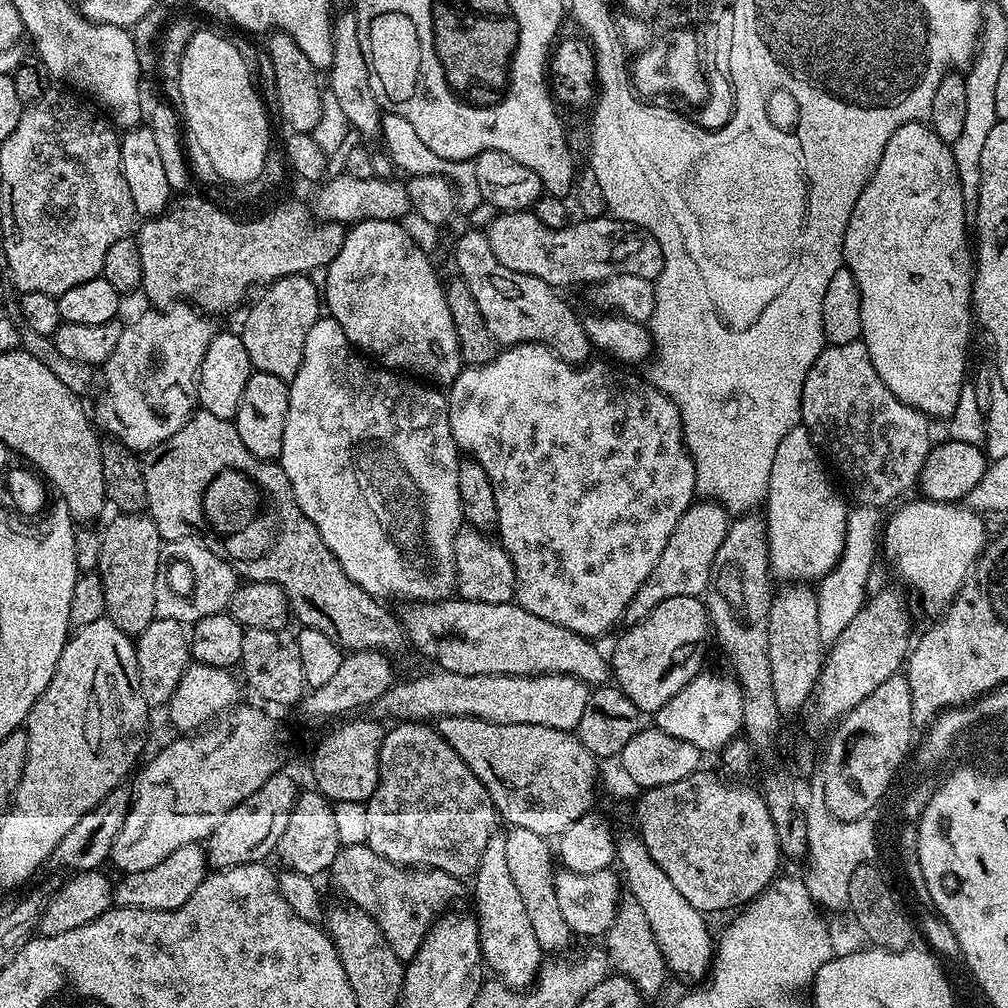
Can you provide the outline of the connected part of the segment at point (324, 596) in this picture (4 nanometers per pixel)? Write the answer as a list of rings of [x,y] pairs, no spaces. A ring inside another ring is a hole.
[[[203,410],[193,411],[191,418],[182,426],[182,430],[170,434],[170,438],[166,438],[166,442],[162,442],[158,446],[151,448],[149,452],[143,453],[142,463],[144,465],[144,481],[146,482],[146,498],[148,499],[146,512],[147,515],[151,516],[154,526],[158,526],[158,534],[161,541],[186,540],[189,538],[200,538],[205,535],[203,532],[208,528],[208,512],[204,509],[204,499],[207,498],[208,487],[212,484],[212,525],[208,528],[208,536],[206,535],[208,547],[233,565],[239,566],[238,572],[241,577],[248,580],[265,580],[266,582],[274,582],[278,586],[282,586],[282,590],[288,596],[288,606],[291,615],[294,617],[295,623],[297,620],[297,625],[313,628],[314,630],[322,630],[322,634],[326,634],[326,638],[330,638],[339,648],[343,648],[348,652],[361,652],[362,650],[374,648],[377,652],[395,654],[403,644],[405,646],[405,627],[401,617],[399,615],[395,616],[388,609],[391,607],[387,603],[378,601],[370,594],[366,594],[366,590],[362,590],[362,586],[355,584],[344,573],[338,558],[334,558],[334,554],[326,546],[326,542],[322,542],[322,534],[318,534],[314,522],[310,522],[310,518],[306,518],[306,514],[302,514],[302,510],[294,498],[294,490],[290,486],[290,482],[280,468],[279,463],[270,460],[260,461],[257,456],[250,454],[250,450],[246,450],[246,445],[242,443],[242,438],[238,438],[238,430],[232,420],[223,420],[216,417],[215,414],[210,414]]]

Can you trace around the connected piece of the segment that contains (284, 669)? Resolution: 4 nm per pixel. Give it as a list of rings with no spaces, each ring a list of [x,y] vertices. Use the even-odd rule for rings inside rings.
[[[244,630],[242,658],[238,665],[244,671],[243,679],[264,700],[272,704],[299,705],[306,695],[308,683],[306,674],[302,674],[302,658],[298,654],[298,642],[288,630]]]

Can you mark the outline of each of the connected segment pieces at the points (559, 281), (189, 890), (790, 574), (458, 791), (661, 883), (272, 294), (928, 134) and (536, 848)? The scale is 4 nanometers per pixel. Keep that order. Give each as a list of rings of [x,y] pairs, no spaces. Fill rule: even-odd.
[[[535,211],[500,212],[489,222],[486,235],[494,258],[518,274],[542,278],[553,289],[563,289],[563,284],[576,284],[579,280],[599,282],[611,276],[632,274],[655,278],[664,269],[664,249],[648,233],[611,214],[595,218],[580,218],[563,228],[546,226],[536,217]]]
[[[187,844],[170,858],[162,858],[158,866],[150,866],[150,870],[138,870],[121,875],[114,888],[114,900],[121,908],[149,908],[150,910],[174,910],[182,906],[198,890],[198,886],[209,875],[207,851],[200,844]]]
[[[803,426],[792,428],[774,453],[766,497],[766,519],[768,557],[777,581],[819,582],[840,561],[846,542],[849,505],[844,504],[843,498],[836,493],[823,463],[812,436]]]
[[[396,722],[393,728],[389,727],[384,733],[384,741],[380,747],[380,781],[374,790],[374,794],[367,800],[367,843],[378,854],[382,854],[384,858],[401,866],[410,868],[437,868],[446,874],[457,878],[471,877],[475,873],[482,854],[485,853],[486,844],[492,835],[498,832],[496,820],[498,821],[498,813],[494,802],[490,798],[490,794],[486,790],[486,786],[482,786],[482,782],[470,770],[470,766],[466,764],[450,746],[450,742],[446,742],[440,737],[439,731],[435,727],[429,726],[424,722]]]
[[[635,831],[619,833],[616,836],[616,860],[618,861],[618,868],[620,864],[619,871],[622,873],[627,891],[628,888],[632,891],[629,892],[631,899],[637,900],[642,906],[642,910],[646,910],[646,919],[650,922],[650,930],[654,930],[656,941],[662,950],[662,958],[664,963],[668,965],[669,973],[673,977],[681,976],[684,980],[701,979],[700,981],[703,981],[709,975],[714,959],[714,932],[712,936],[707,922],[704,921],[707,920],[705,913],[698,911],[690,902],[686,902],[686,898],[674,886],[674,882],[670,882],[670,878],[666,878],[666,870],[662,870],[658,866],[658,862],[654,862],[654,858],[650,858],[646,846],[638,839]]]
[[[308,274],[283,276],[263,289],[256,305],[244,320],[244,329],[238,334],[250,354],[250,362],[257,372],[274,374],[274,378],[292,381],[302,366],[306,350],[306,334],[310,326],[322,316],[322,292]]]
[[[910,122],[906,126],[898,126],[894,134],[890,134],[890,142],[886,142],[886,150],[882,150],[882,158],[870,178],[870,182],[858,194],[858,202],[854,202],[854,214],[850,214],[850,222],[846,226],[844,239],[843,267],[854,274],[854,282],[858,282],[858,294],[862,298],[862,339],[866,350],[870,350],[870,360],[874,362],[874,370],[878,370],[878,378],[890,386],[890,394],[894,394],[906,406],[914,406],[922,415],[929,418],[943,416],[949,418],[959,404],[959,396],[966,385],[964,379],[964,363],[968,360],[968,339],[974,328],[972,310],[972,282],[974,279],[974,252],[970,247],[970,224],[964,221],[964,188],[960,185],[961,169],[954,166],[954,154],[950,145],[942,142],[938,134],[924,122]]]
[[[509,827],[506,832],[507,863],[510,865],[511,877],[521,891],[522,900],[526,904],[526,911],[530,914],[531,925],[537,934],[538,942],[543,951],[548,954],[560,954],[564,947],[574,939],[572,927],[562,916],[562,909],[558,906],[556,893],[556,878],[554,867],[554,848],[550,845],[549,837],[534,834],[534,830],[522,830]]]

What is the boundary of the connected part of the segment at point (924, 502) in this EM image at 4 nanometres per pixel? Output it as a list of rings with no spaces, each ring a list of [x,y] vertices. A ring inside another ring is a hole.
[[[919,498],[913,504],[901,503],[882,528],[882,556],[920,595],[932,618],[939,617],[955,600],[970,569],[990,540],[981,513],[956,502]]]

